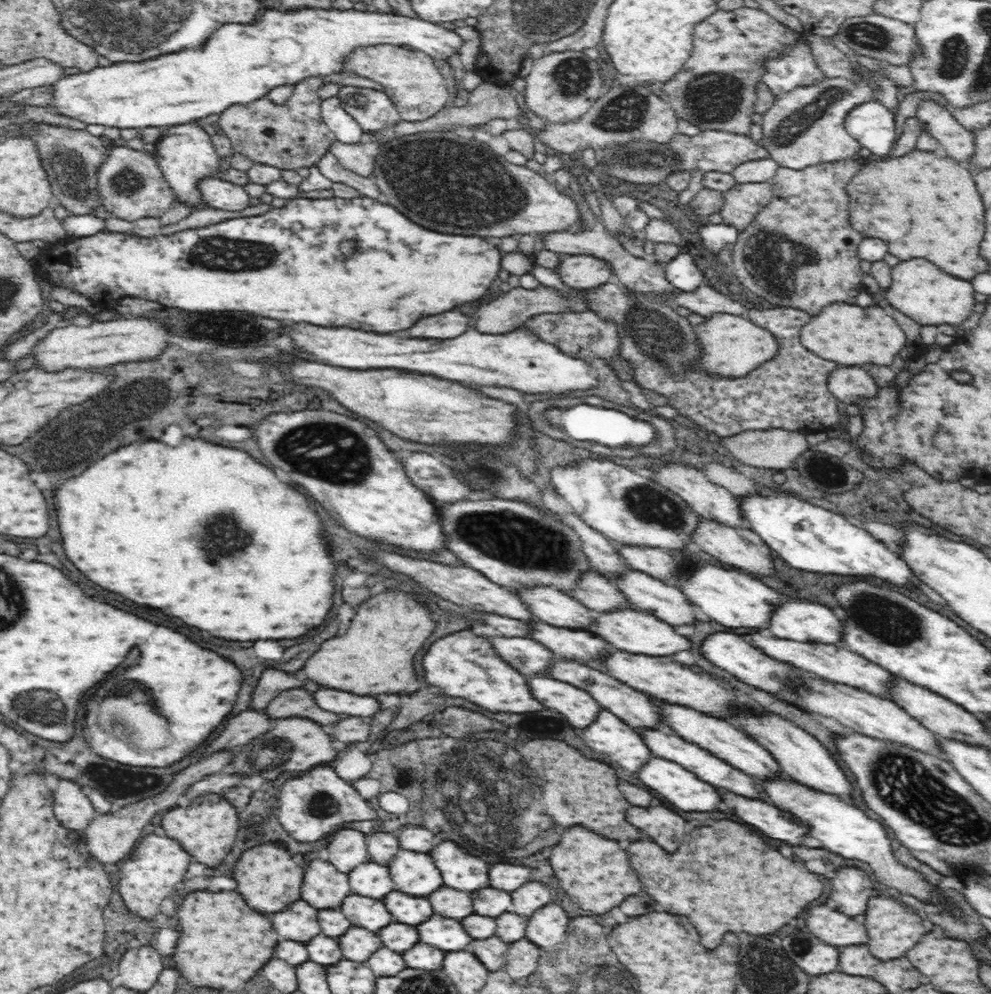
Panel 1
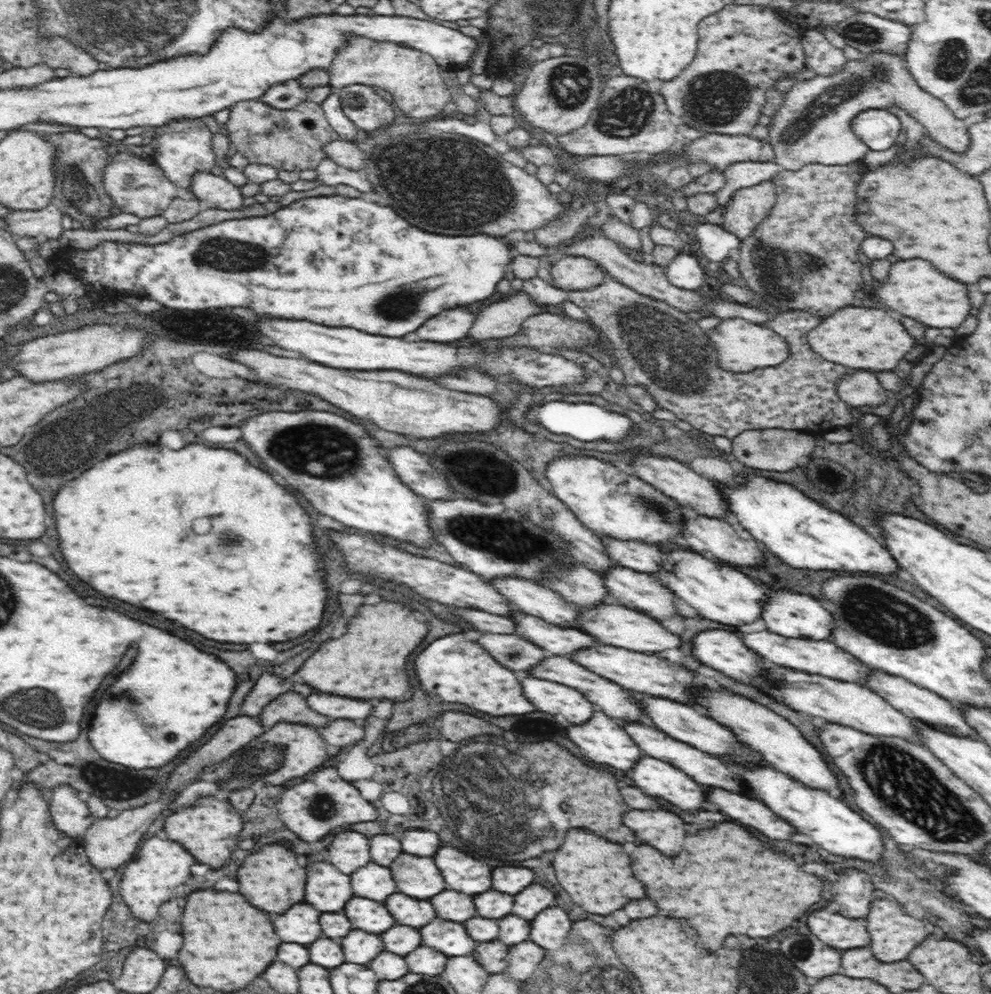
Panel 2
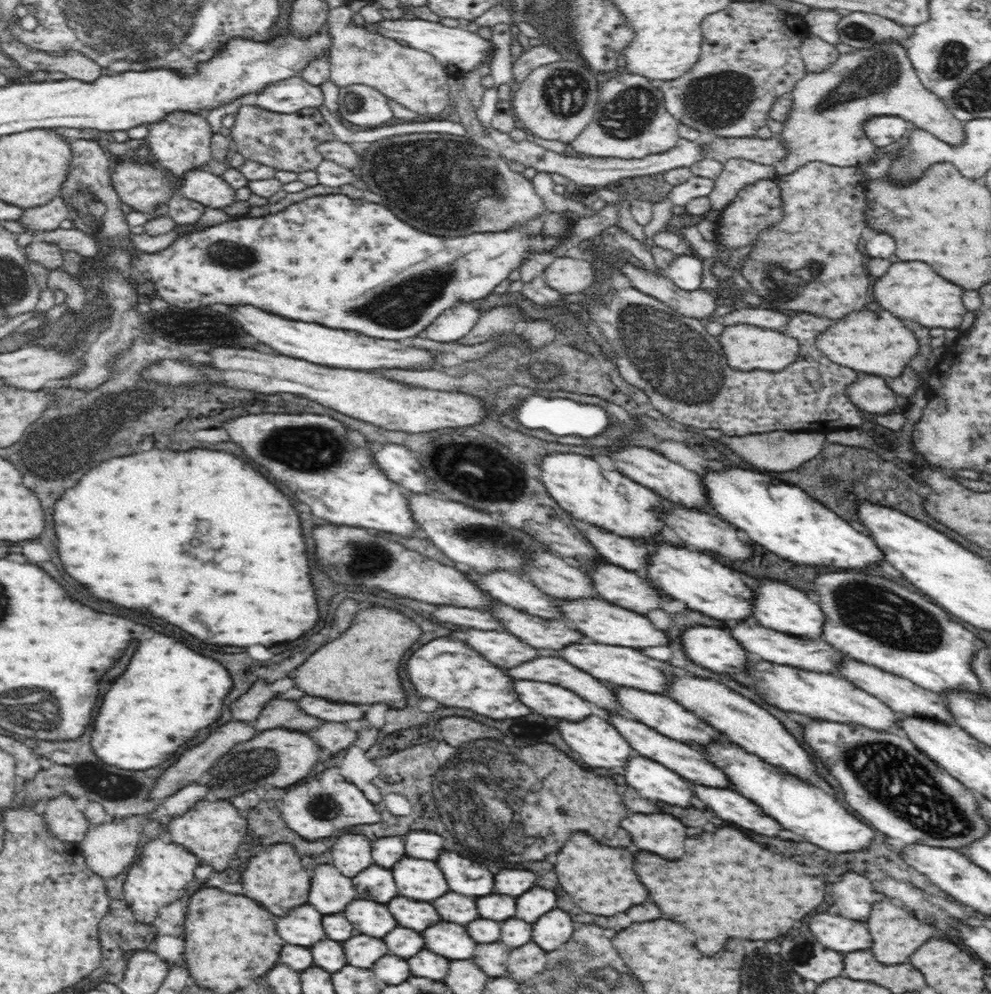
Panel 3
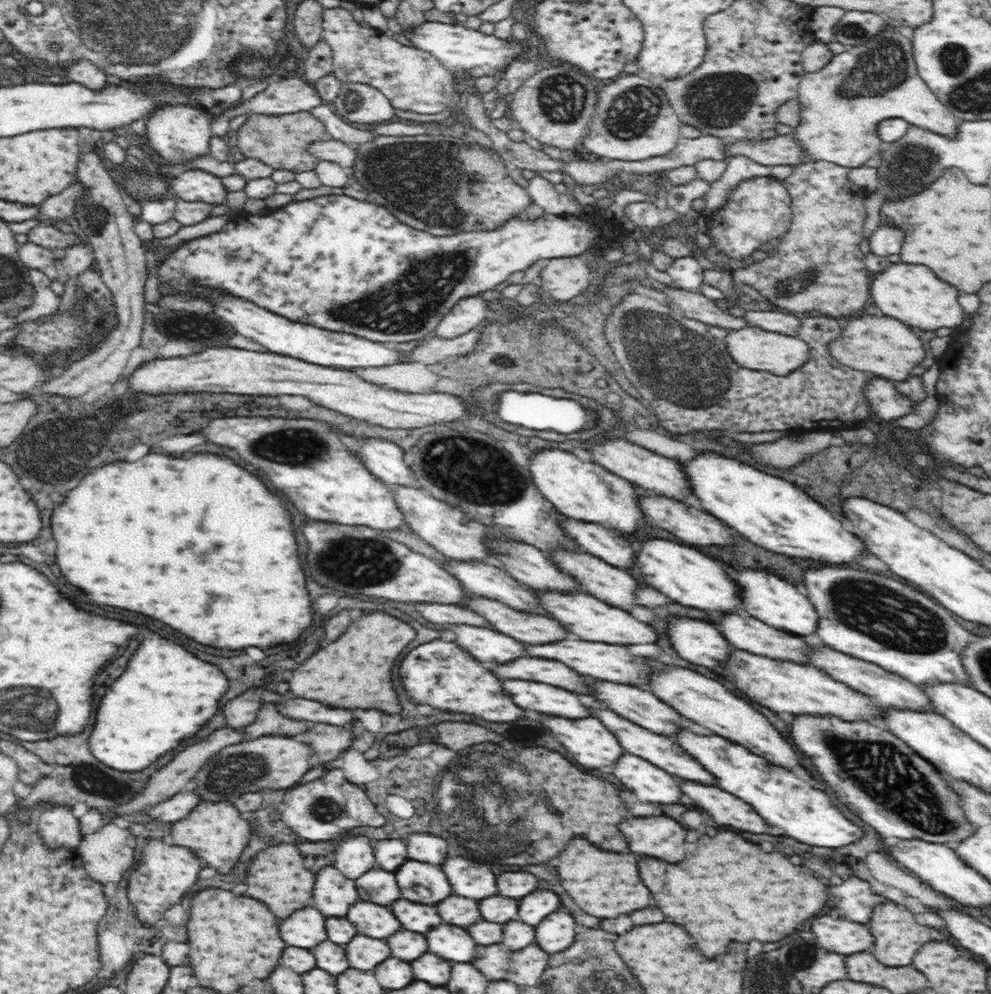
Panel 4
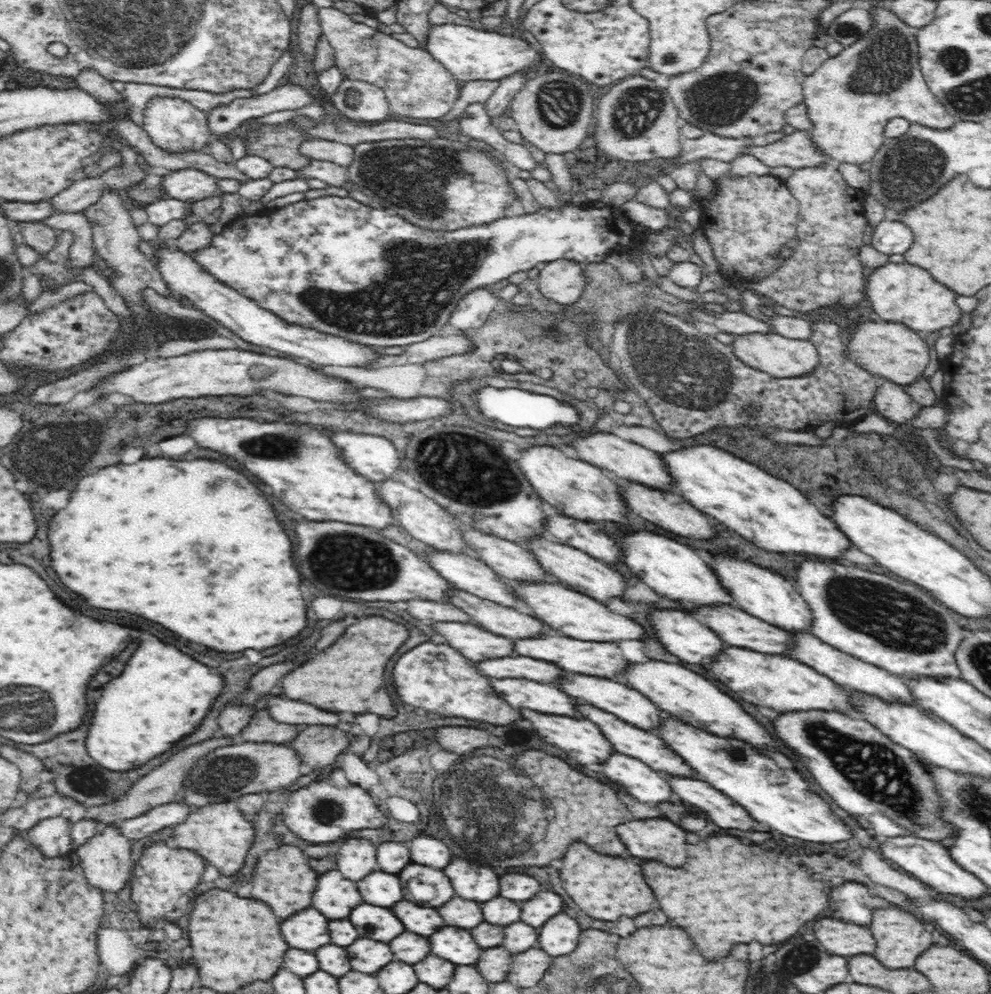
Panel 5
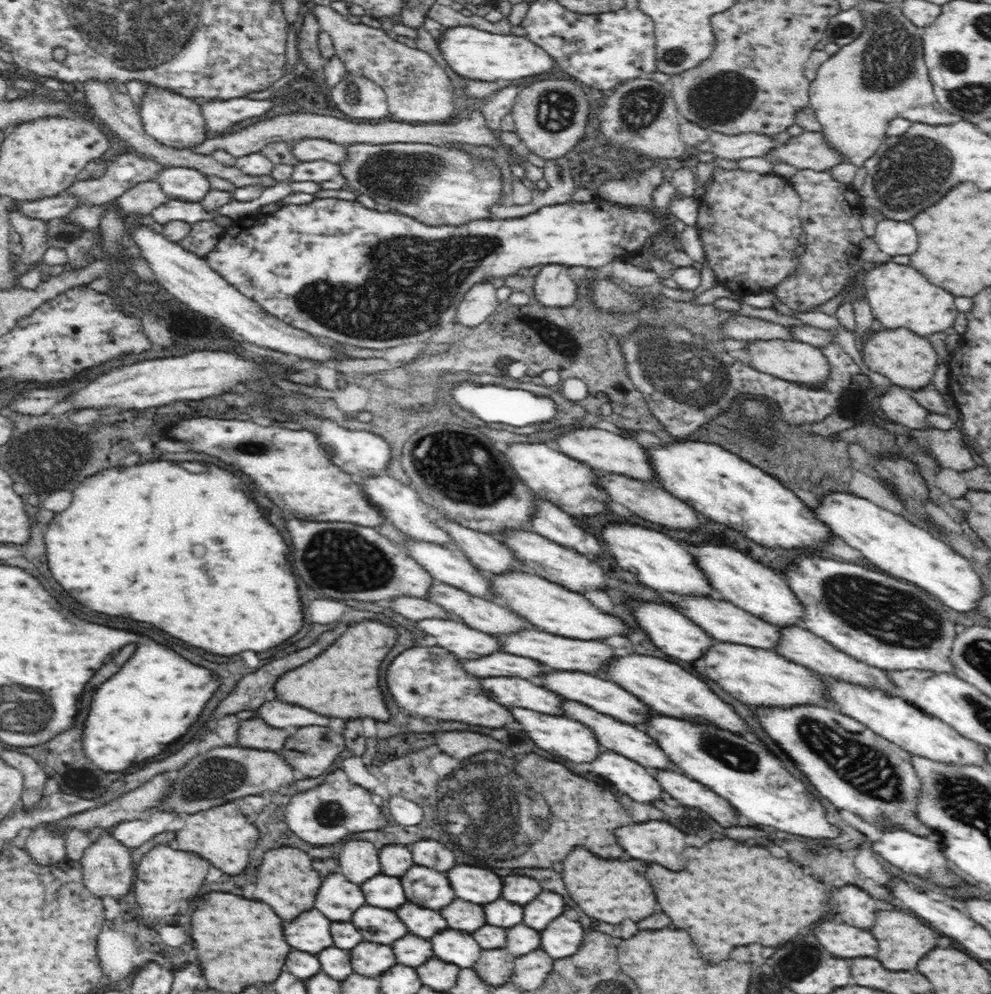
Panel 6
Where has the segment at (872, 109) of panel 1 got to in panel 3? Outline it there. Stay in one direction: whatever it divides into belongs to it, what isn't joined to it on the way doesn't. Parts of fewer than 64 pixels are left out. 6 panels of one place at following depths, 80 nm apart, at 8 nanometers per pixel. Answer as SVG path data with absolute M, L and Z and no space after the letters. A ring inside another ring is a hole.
M884 114L884 117L870 119L862 128L874 146L882 148L906 136L910 131L910 124L898 116Z

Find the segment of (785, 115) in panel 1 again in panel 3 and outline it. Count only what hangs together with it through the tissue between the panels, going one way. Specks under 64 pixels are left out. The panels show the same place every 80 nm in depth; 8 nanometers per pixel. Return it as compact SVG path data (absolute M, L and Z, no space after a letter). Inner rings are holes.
M876 43L866 50L854 50L852 54L841 54L838 62L830 70L806 73L794 84L790 93L792 106L786 112L787 120L783 130L774 135L786 148L786 157L775 162L777 174L792 174L807 162L824 162L834 166L862 166L876 152L874 143L866 136L862 126L874 117L898 116L913 124L917 129L929 132L937 139L950 145L961 145L966 138L965 123L958 120L945 105L945 102L926 89L908 59L907 50L900 43Z

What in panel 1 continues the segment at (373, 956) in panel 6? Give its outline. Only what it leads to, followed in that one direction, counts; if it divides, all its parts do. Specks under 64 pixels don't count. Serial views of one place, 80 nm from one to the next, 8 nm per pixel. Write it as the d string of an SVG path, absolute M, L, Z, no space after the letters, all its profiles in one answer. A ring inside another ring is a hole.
M356 926L348 928L340 938L336 939L342 951L342 958L354 962L367 962L378 948L382 948L382 942L376 934L370 934L368 930Z

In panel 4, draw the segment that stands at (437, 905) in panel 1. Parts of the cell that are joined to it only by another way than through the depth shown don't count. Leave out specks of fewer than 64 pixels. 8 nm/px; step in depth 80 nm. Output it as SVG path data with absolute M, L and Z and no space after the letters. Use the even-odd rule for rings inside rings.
M456 894L446 898L446 902L438 902L436 908L446 924L466 928L466 926L482 920L482 916L478 912L478 904L470 898L458 898Z

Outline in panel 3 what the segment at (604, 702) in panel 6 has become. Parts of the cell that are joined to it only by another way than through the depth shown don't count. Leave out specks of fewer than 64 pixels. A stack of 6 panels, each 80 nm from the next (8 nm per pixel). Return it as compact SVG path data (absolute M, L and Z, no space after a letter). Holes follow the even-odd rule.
M618 688L616 692L618 692L620 706L630 714L630 718L644 722L646 726L654 728L656 732L660 732L668 738L674 738L680 742L686 742L686 738L694 738L694 742L706 742L706 738L722 738L724 736L722 742L732 743L725 734L714 734L714 730L708 726L702 726L702 722L698 722L698 718L690 718L690 714L686 714L686 710L682 710L678 704L670 702L670 698L666 698L666 696L648 694L648 692L634 690L634 688L632 690L630 688Z

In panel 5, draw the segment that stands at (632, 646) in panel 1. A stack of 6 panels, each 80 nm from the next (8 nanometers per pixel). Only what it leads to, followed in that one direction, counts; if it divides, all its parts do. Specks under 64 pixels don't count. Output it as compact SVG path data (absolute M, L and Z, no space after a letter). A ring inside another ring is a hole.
M516 581L510 585L514 587L518 600L521 599L532 608L536 618L544 620L546 624L560 630L562 634L568 634L570 638L590 640L590 642L616 642L616 640L642 640L644 638L644 628L638 622L634 622L626 616L620 616L616 612L610 612L598 600L588 598L559 582Z

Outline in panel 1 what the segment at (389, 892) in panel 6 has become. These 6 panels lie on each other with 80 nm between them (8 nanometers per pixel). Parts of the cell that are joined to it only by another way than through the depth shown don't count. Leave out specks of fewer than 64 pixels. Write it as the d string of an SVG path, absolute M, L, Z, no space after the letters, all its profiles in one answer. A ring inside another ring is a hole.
M364 862L362 866L358 866L358 870L352 870L348 876L350 876L352 892L362 896L372 896L380 900L394 890L388 868L376 862Z

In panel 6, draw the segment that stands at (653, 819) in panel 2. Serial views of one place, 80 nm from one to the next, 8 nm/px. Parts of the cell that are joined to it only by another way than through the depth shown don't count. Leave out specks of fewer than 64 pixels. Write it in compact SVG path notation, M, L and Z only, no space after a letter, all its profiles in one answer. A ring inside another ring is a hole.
M650 820L622 826L616 830L616 838L618 844L636 860L658 862L674 872L684 870L686 858L682 856L682 850L686 846L686 834L668 822Z

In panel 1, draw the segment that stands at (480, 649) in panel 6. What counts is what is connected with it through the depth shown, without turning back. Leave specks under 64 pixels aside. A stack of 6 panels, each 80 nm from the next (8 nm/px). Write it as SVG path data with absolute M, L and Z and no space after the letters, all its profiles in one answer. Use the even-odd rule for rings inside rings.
M489 638L496 652L522 674L538 674L538 670L546 670L554 662L554 654L532 638Z

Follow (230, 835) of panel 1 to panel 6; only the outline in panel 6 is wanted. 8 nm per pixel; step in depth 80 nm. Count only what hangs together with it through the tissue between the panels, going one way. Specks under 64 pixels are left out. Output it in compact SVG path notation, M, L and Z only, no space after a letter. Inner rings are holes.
M230 801L220 806L212 806L212 808L204 810L202 814L190 814L184 820L186 820L184 828L176 832L178 850L196 852L202 858L210 860L216 868L226 870L224 874L230 874L230 876L240 874L246 868L250 850L258 842L259 832L256 830L257 827L249 821L249 818L242 814L235 801Z

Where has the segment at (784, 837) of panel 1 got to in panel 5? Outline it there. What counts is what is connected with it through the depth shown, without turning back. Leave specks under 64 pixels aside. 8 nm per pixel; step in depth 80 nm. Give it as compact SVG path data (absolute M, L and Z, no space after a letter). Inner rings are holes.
M670 778L672 790L684 800L700 806L720 828L738 828L738 830L754 830L754 822L730 802L724 794L718 794L712 786L706 786L706 782L690 780L690 778Z

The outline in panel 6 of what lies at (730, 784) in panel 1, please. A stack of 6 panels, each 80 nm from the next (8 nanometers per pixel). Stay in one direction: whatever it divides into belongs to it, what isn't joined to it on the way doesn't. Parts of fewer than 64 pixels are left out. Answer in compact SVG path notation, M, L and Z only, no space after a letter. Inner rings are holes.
M564 702L564 710L566 710L566 716L568 718L574 718L582 724L586 724L588 728L592 728L592 732L596 734L598 742L612 750L612 752L618 752L642 766L648 766L648 768L660 768L660 770L670 771L670 762L666 762L666 754L662 754L662 750L658 750L658 746L654 746L654 742L650 742L650 735L646 730L642 728L634 728L634 725L628 726L628 724L622 724L610 716L604 716L604 714L598 714L596 710L590 710L588 706L582 706L580 702Z

